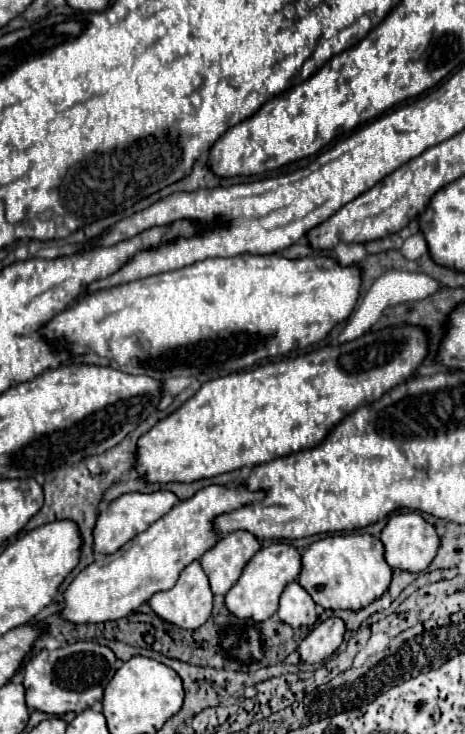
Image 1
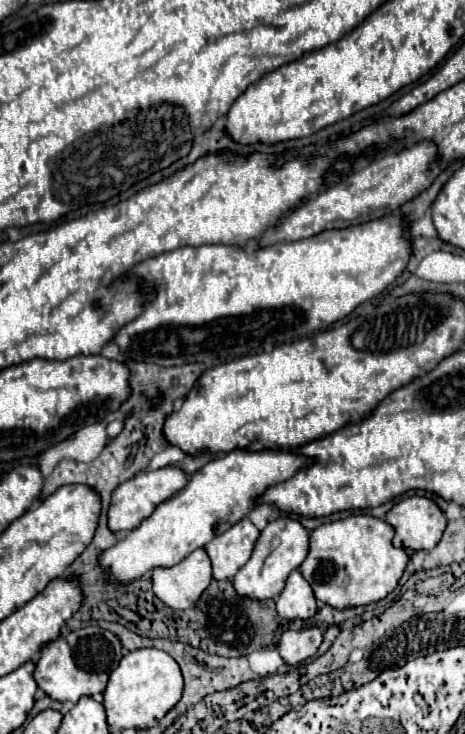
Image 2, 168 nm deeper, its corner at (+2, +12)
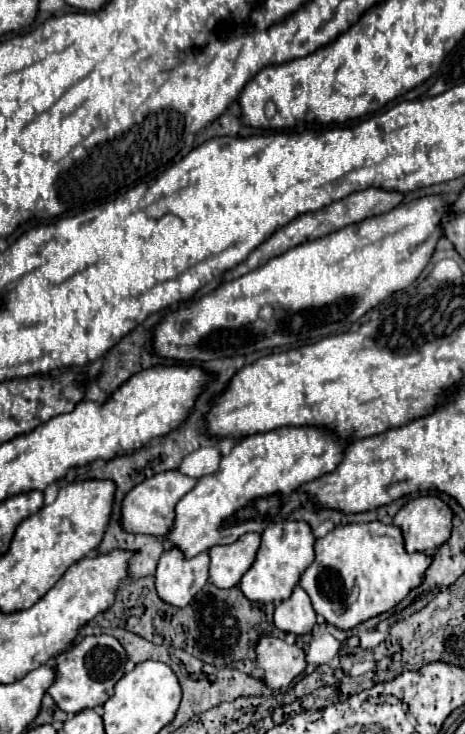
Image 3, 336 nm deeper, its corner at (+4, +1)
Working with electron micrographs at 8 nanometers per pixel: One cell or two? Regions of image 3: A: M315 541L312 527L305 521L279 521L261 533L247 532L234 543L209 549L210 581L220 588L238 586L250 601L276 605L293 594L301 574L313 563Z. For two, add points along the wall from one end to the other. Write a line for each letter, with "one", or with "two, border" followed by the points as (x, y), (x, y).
A: two, border (261, 533), (255, 558), (242, 575), (238, 585)

